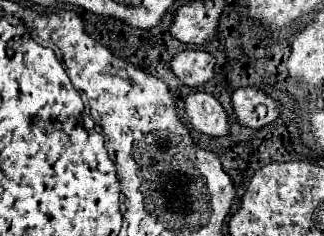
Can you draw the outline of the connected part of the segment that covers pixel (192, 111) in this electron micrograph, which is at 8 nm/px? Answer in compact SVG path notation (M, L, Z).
M193 92L185 100L185 112L193 124L193 128L201 134L213 138L225 138L231 134L229 116L223 106L205 92Z

